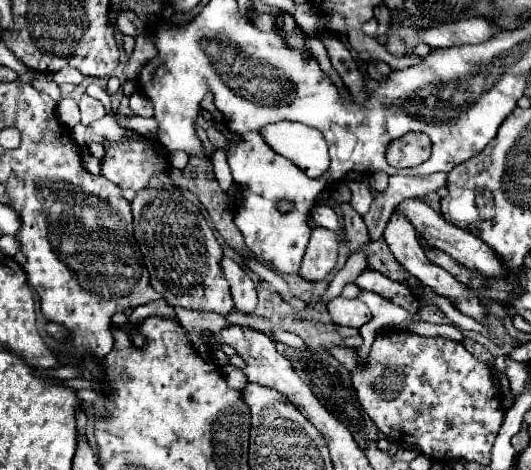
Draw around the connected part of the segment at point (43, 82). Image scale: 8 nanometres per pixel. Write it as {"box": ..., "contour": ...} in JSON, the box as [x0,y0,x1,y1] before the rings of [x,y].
{"box":[33,75,61,101],"contour":[[[41,75],[39,79],[35,79],[35,83],[33,83],[33,87],[39,87],[41,91],[45,91],[45,93],[49,93],[51,95],[51,99],[53,101],[61,101],[61,89],[59,89],[59,85],[53,81],[53,77],[51,75]]]}

